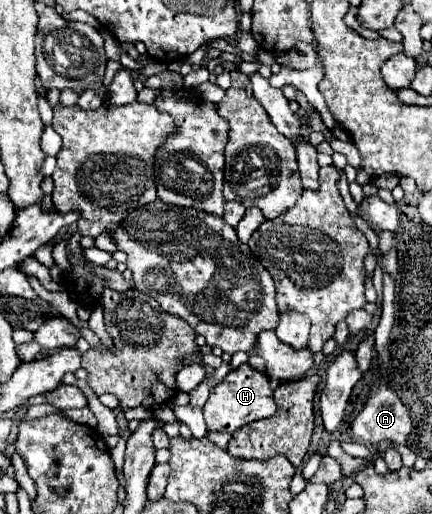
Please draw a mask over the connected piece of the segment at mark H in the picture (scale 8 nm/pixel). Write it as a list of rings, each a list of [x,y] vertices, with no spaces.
[[[244,363],[238,369],[232,369],[224,381],[220,381],[218,385],[212,387],[210,397],[208,397],[206,405],[202,407],[202,411],[204,411],[208,429],[234,433],[242,425],[272,417],[276,413],[276,403],[272,397],[272,387],[270,387],[268,377],[264,373],[252,369],[248,363]]]

